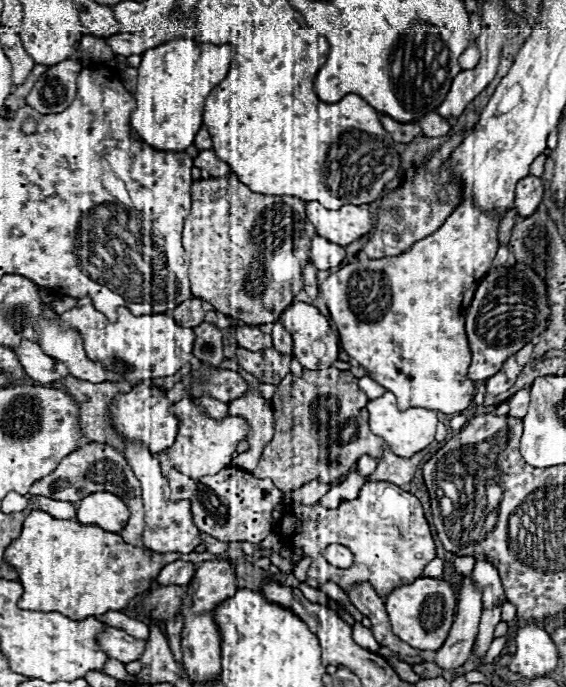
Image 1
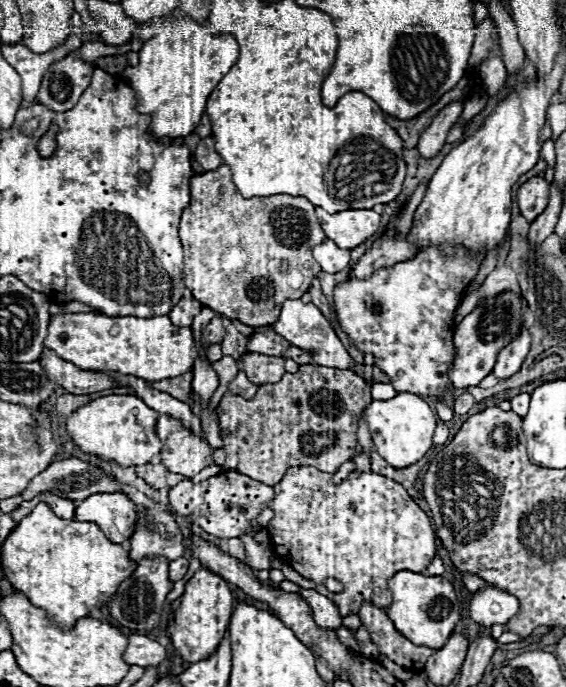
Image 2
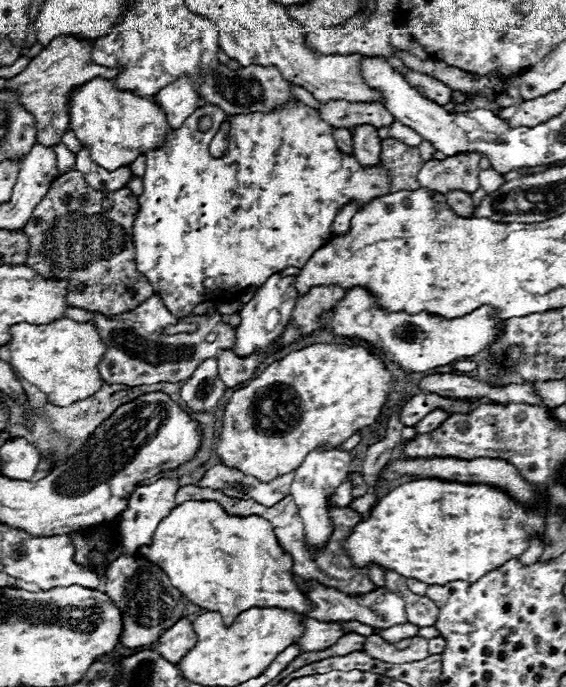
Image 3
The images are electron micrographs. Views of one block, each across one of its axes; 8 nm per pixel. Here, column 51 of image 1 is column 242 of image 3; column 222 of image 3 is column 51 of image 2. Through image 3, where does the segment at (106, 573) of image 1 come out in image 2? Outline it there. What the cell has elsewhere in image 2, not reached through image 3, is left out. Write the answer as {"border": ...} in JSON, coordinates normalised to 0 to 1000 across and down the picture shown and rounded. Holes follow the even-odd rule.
{"border":[[[71,731],[4,792],[4,830],[25,859],[39,862],[64,885],[81,888],[102,914],[127,914],[141,900],[152,900],[166,885],[180,885],[205,862],[216,844],[230,841],[240,830],[240,818],[230,818],[226,801],[216,792],[194,789],[180,771],[163,760],[110,757],[95,751],[92,739]]]}

